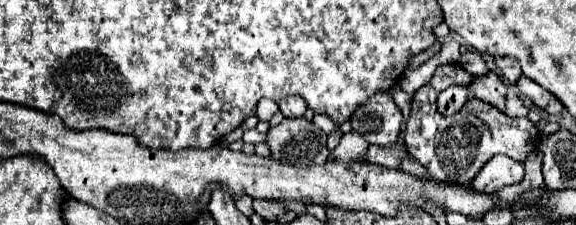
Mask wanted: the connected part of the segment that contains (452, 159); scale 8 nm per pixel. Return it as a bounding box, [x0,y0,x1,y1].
[405,64,539,185]

